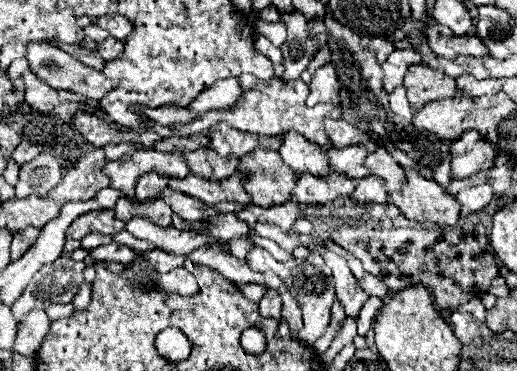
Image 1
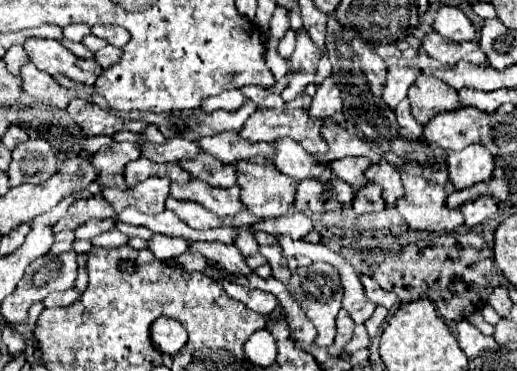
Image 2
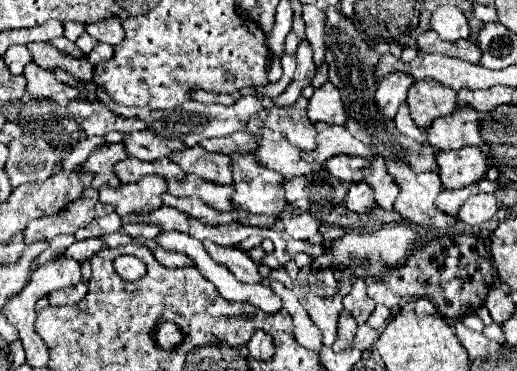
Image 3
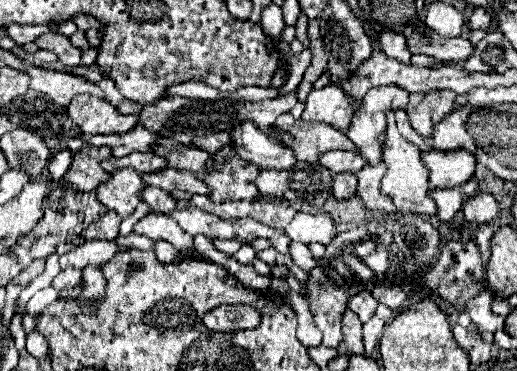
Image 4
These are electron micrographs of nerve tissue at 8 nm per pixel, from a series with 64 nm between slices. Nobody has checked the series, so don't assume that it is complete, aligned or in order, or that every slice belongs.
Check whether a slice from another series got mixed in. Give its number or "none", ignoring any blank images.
none

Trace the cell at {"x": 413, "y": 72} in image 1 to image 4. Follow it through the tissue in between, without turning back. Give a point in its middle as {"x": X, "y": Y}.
{"x": 426, "y": 109}

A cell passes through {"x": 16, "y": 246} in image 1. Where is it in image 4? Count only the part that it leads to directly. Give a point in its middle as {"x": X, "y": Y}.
{"x": 0, "y": 273}

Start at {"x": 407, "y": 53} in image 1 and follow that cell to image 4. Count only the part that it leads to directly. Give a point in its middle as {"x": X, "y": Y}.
{"x": 369, "y": 122}

